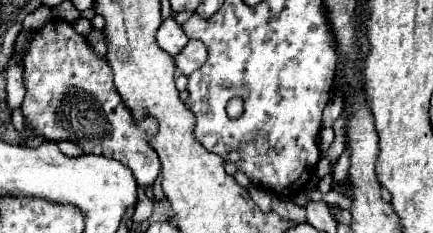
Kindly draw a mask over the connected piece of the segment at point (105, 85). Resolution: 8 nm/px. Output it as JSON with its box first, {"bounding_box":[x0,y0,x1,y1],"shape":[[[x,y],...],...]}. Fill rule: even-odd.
{"bounding_box":[22,21,160,187],"shape":[[[52,21],[40,31],[32,35],[30,47],[24,55],[24,85],[26,85],[26,97],[22,103],[24,121],[42,133],[48,141],[72,141],[82,145],[84,153],[92,155],[104,155],[108,159],[122,161],[136,177],[136,181],[142,187],[152,187],[160,173],[160,161],[154,149],[150,147],[150,139],[156,133],[156,121],[154,119],[142,119],[140,123],[134,123],[130,111],[126,109],[124,101],[120,101],[120,95],[116,93],[112,85],[112,69],[106,63],[106,59],[98,59],[94,51],[90,49],[88,41],[82,39],[74,31],[74,27],[66,21]]]}

